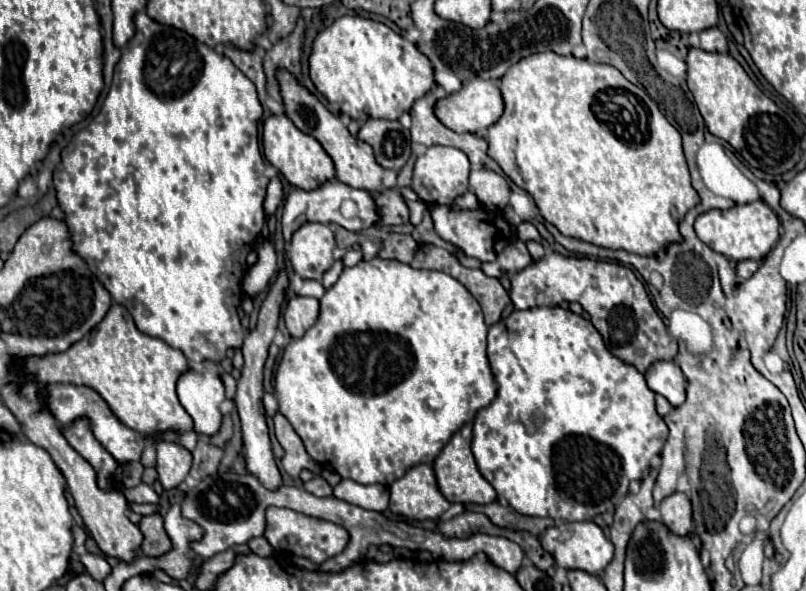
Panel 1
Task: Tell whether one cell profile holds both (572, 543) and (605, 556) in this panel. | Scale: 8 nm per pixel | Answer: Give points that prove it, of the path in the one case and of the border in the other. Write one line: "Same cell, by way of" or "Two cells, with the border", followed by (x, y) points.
Same cell, by way of (585, 545), (592, 551)

